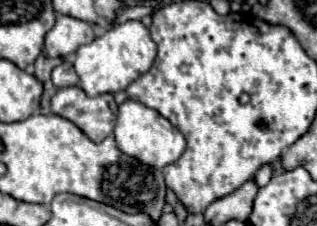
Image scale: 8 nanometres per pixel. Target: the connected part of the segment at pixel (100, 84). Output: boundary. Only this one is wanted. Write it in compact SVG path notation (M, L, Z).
M126 21L114 25L104 35L96 37L92 43L82 45L76 51L74 69L80 77L80 87L94 97L126 89L132 81L136 81L152 67L154 59L156 59L156 43L152 41L150 31L140 21Z

